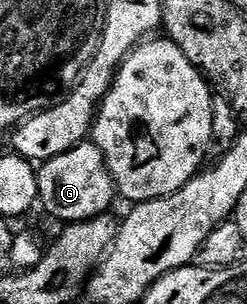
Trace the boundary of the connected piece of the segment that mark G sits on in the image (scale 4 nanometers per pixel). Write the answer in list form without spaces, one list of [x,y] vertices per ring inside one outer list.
[[[85,140],[79,142],[70,152],[62,152],[62,156],[54,156],[43,163],[38,170],[38,188],[40,189],[41,207],[45,206],[56,218],[61,218],[61,223],[81,222],[97,218],[99,214],[109,213],[113,208],[112,201],[117,201],[116,183],[112,181],[112,174],[108,165],[104,163],[102,152],[96,147],[95,142]]]

